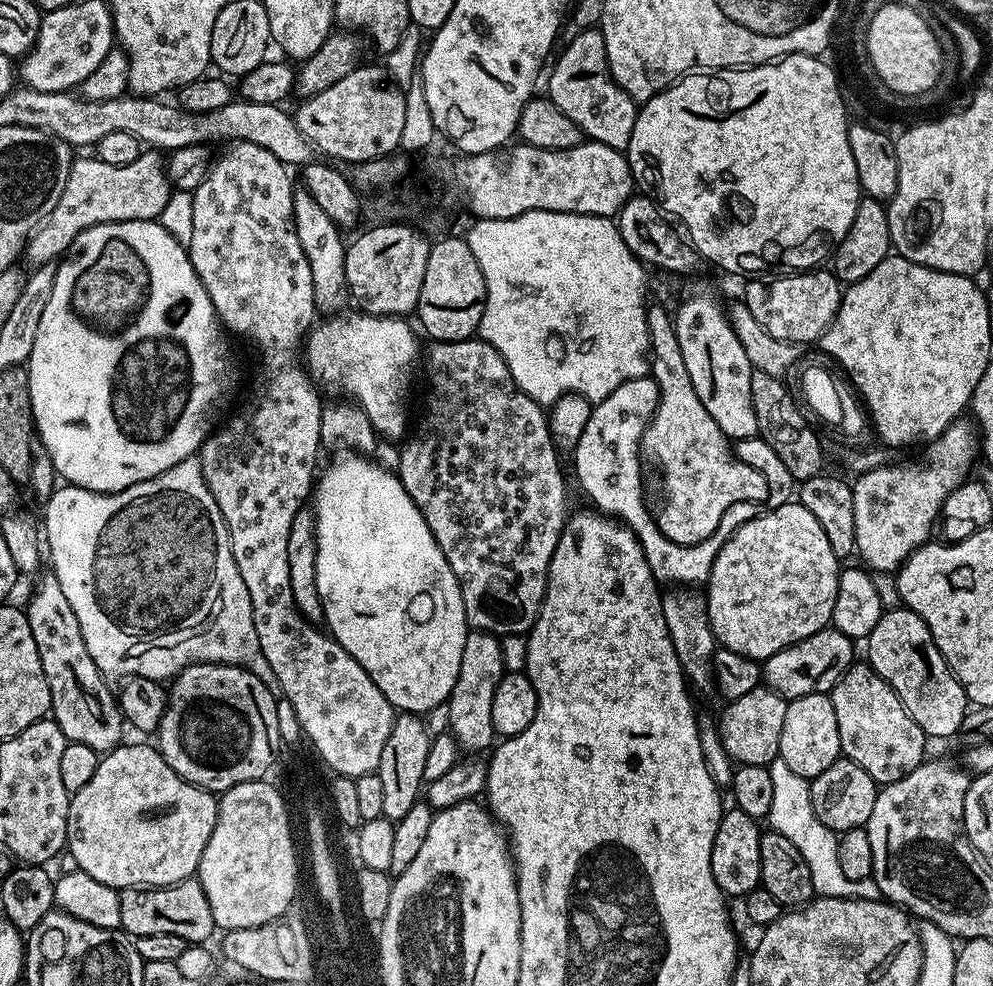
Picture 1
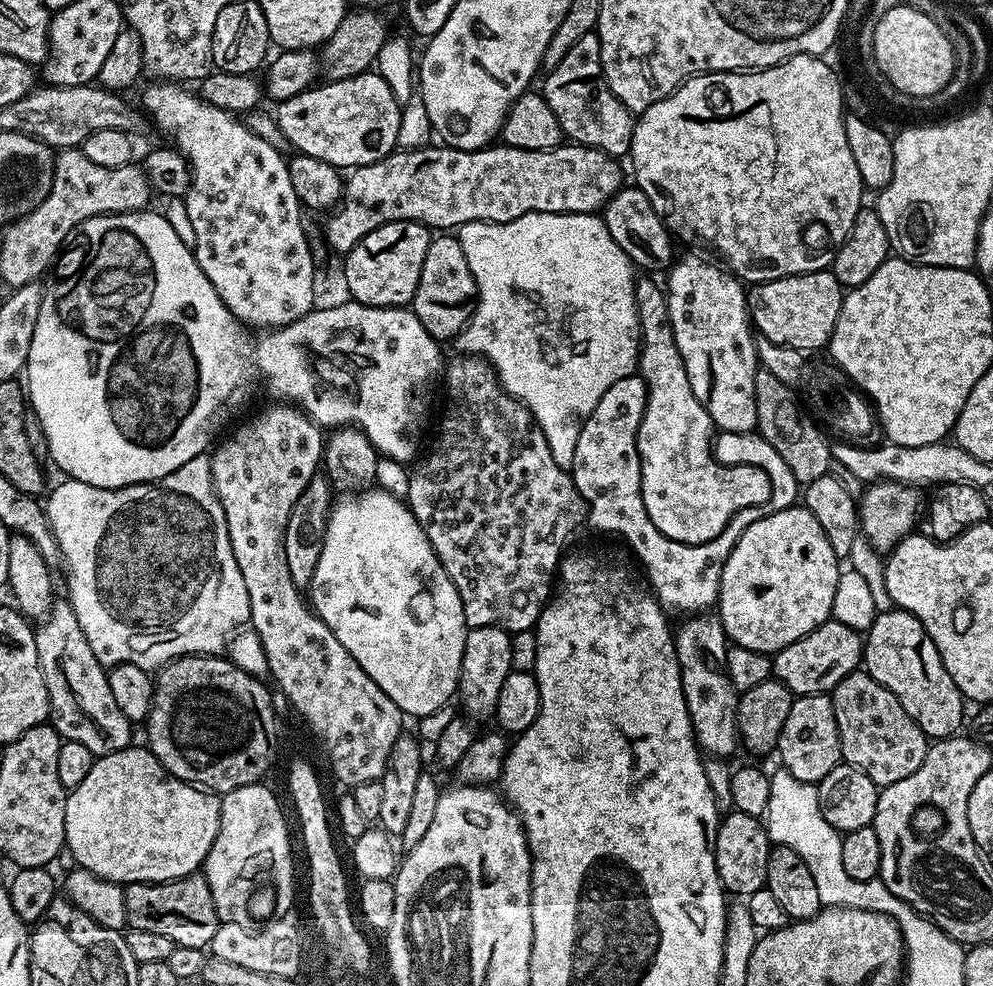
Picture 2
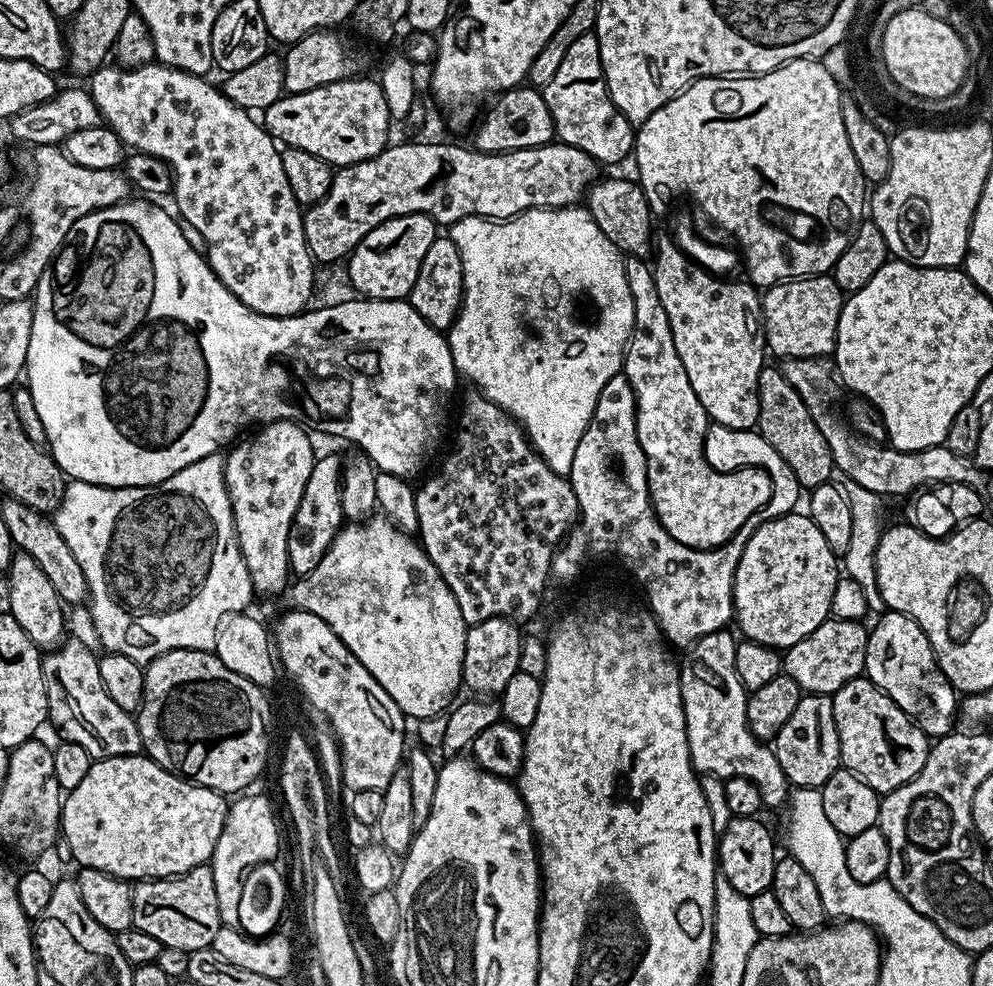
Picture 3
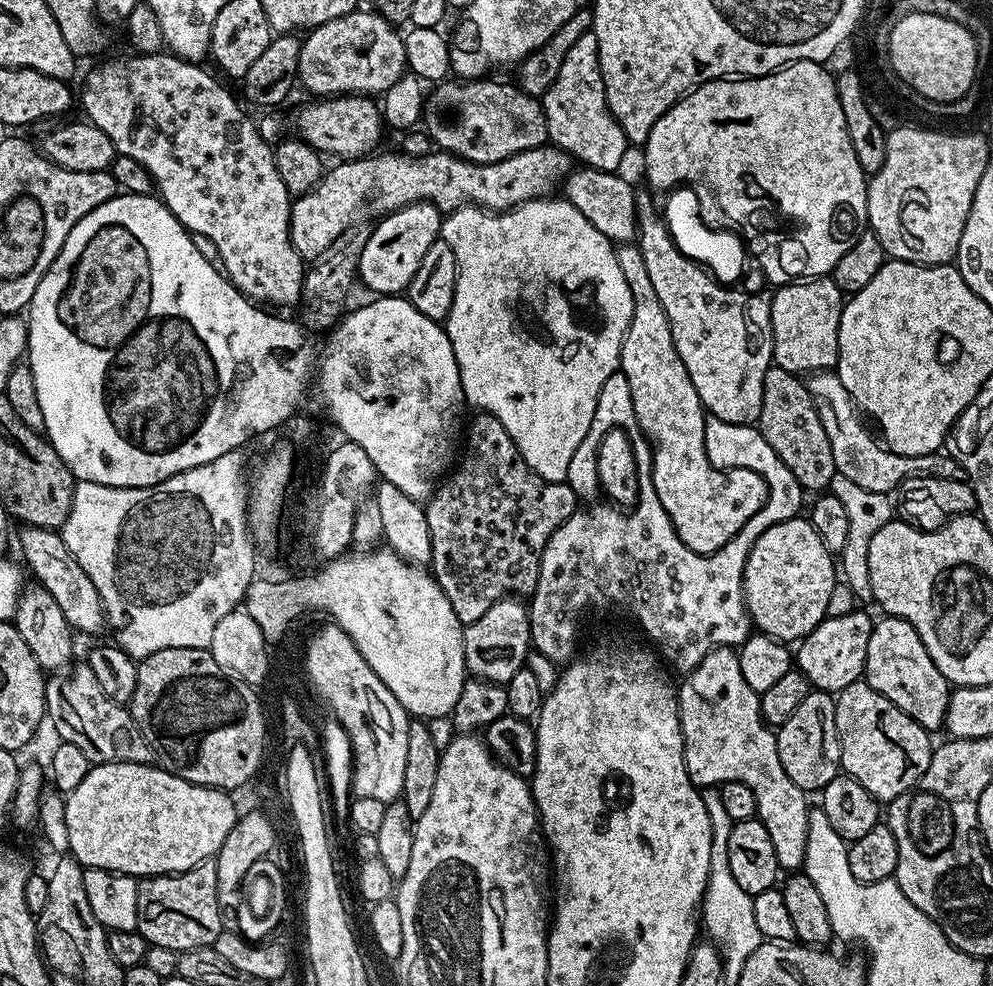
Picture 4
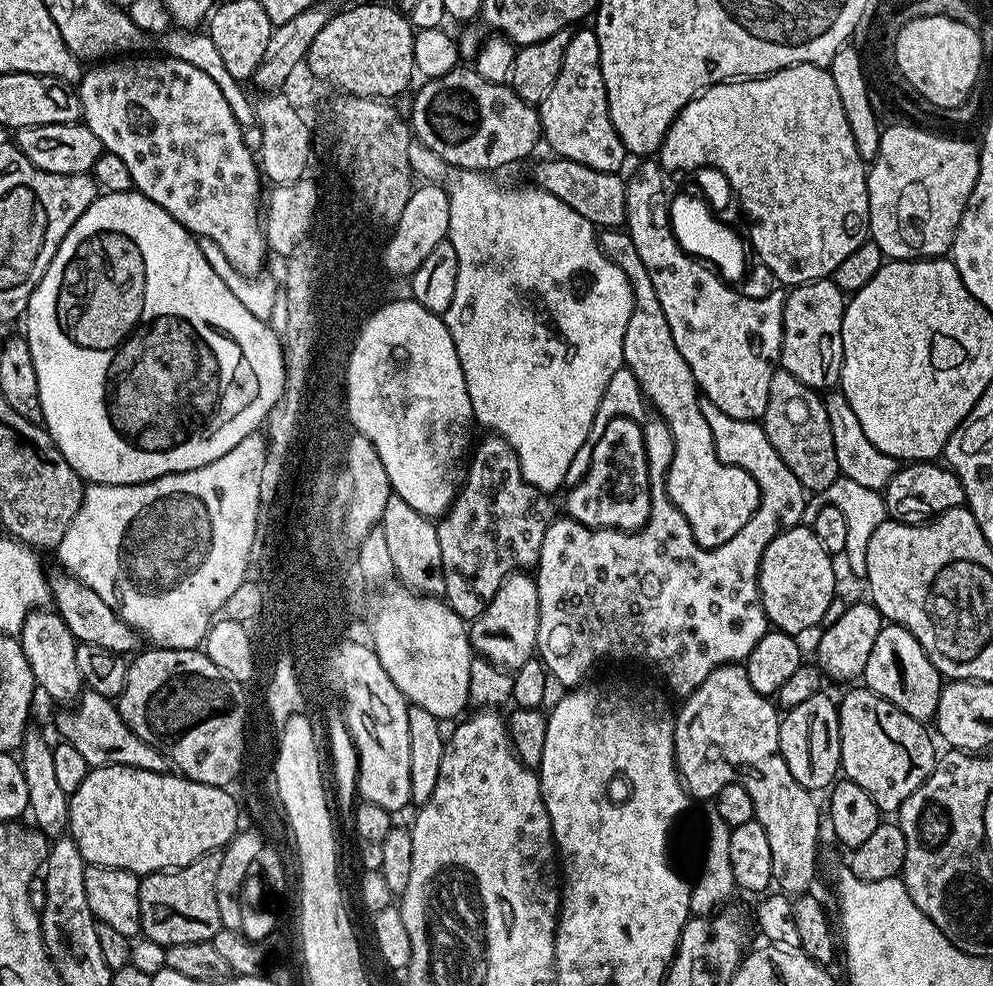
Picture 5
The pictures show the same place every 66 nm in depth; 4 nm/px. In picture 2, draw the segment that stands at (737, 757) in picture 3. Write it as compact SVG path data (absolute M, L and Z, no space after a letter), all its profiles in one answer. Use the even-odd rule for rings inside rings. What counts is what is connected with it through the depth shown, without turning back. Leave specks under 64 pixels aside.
M704 614L689 620L692 620L689 624L675 629L674 639L682 690L692 719L692 731L696 734L696 743L707 755L709 752L712 756L732 756L736 752L736 744L738 748L736 727L738 693L730 682L728 669L724 666L730 641L715 615Z

